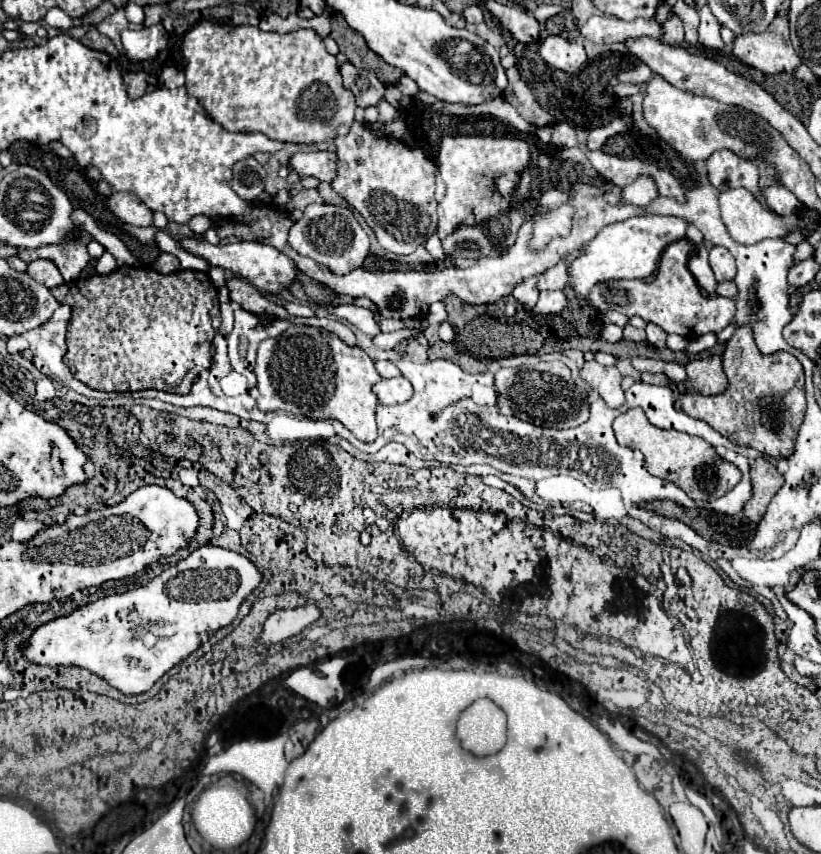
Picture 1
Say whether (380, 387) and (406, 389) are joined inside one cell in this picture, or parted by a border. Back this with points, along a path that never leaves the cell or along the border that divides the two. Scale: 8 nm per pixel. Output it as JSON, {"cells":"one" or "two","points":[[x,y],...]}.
{"cells":"one","points":[[393,388]]}

